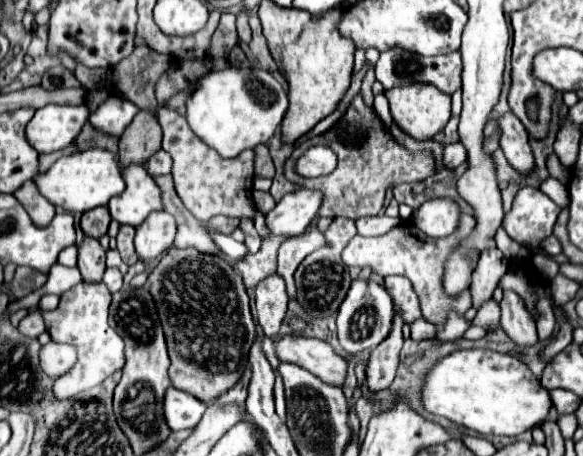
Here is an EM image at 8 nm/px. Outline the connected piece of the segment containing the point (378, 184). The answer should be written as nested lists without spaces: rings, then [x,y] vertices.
[[[355,96],[347,114],[329,132],[311,138],[309,144],[325,144],[339,158],[335,172],[331,172],[329,176],[307,178],[307,188],[321,190],[325,194],[319,216],[345,216],[355,220],[357,216],[379,214],[389,186],[397,186],[403,182],[421,182],[435,172],[433,156],[429,152],[409,152],[401,144],[397,144],[393,136],[383,132],[379,116],[375,114],[375,110],[363,104],[361,96]]]

